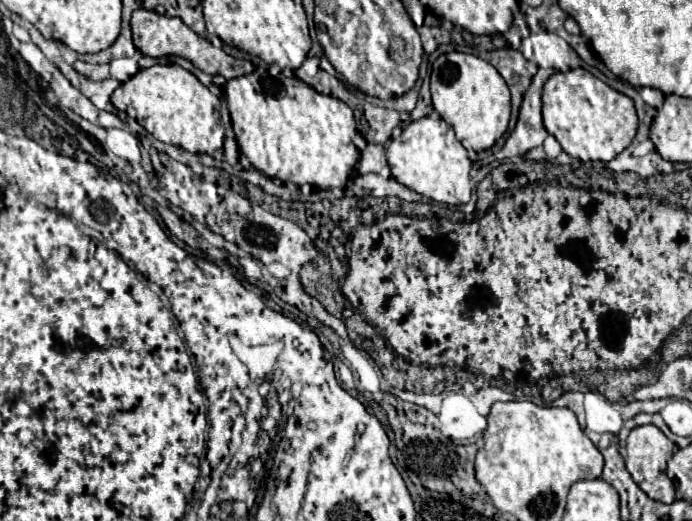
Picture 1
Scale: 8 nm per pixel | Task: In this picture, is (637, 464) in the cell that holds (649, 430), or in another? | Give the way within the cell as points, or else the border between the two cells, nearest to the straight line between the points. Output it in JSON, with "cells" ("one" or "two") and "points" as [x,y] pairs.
{"cells":"one","points":[[640,441]]}

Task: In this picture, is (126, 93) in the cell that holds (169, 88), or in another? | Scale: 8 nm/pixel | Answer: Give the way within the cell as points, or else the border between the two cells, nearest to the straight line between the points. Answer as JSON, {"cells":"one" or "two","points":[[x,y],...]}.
{"cells":"one","points":[[162,103]]}

